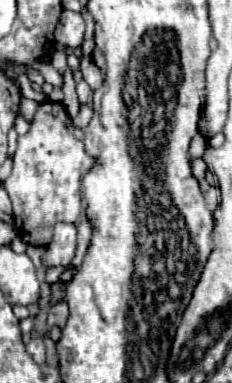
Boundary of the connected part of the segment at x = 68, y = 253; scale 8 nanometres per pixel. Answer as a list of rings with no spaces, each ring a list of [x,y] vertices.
[[[58,223],[54,227],[54,237],[42,255],[44,269],[50,267],[66,267],[76,251],[76,227],[70,223]]]

